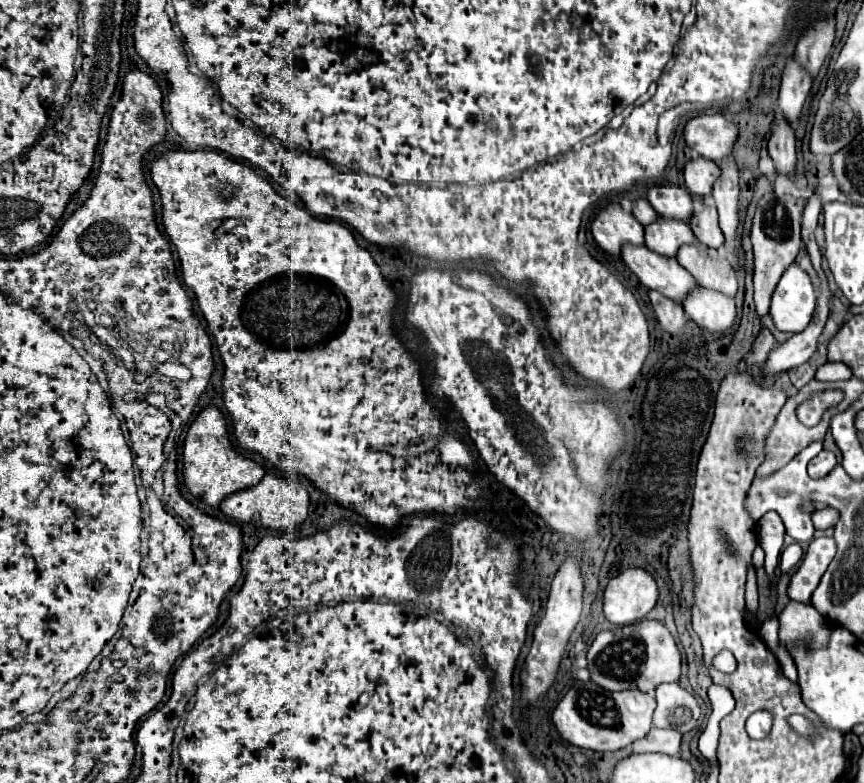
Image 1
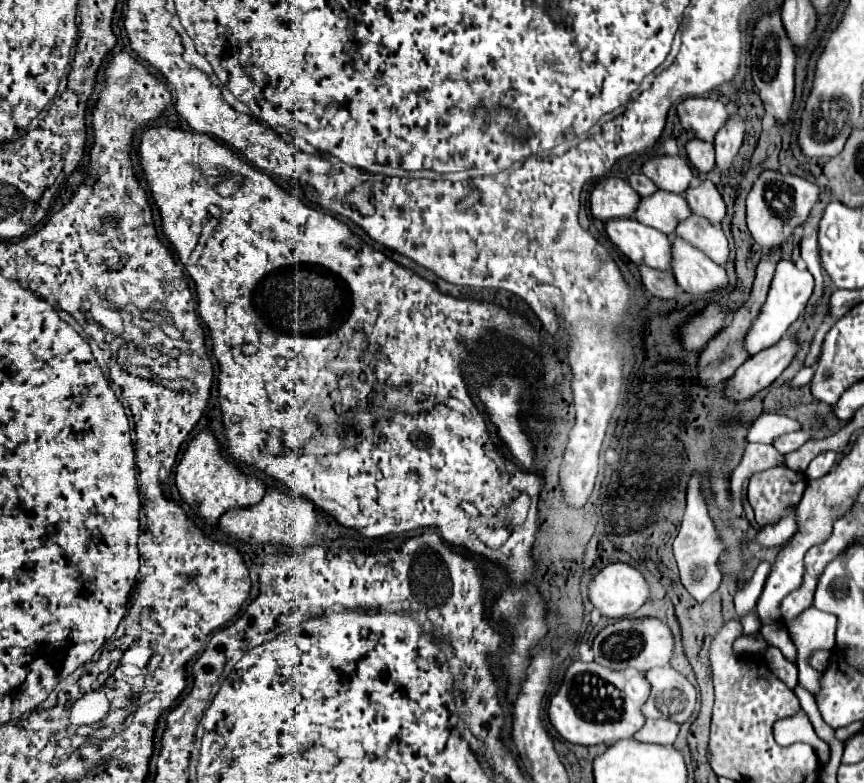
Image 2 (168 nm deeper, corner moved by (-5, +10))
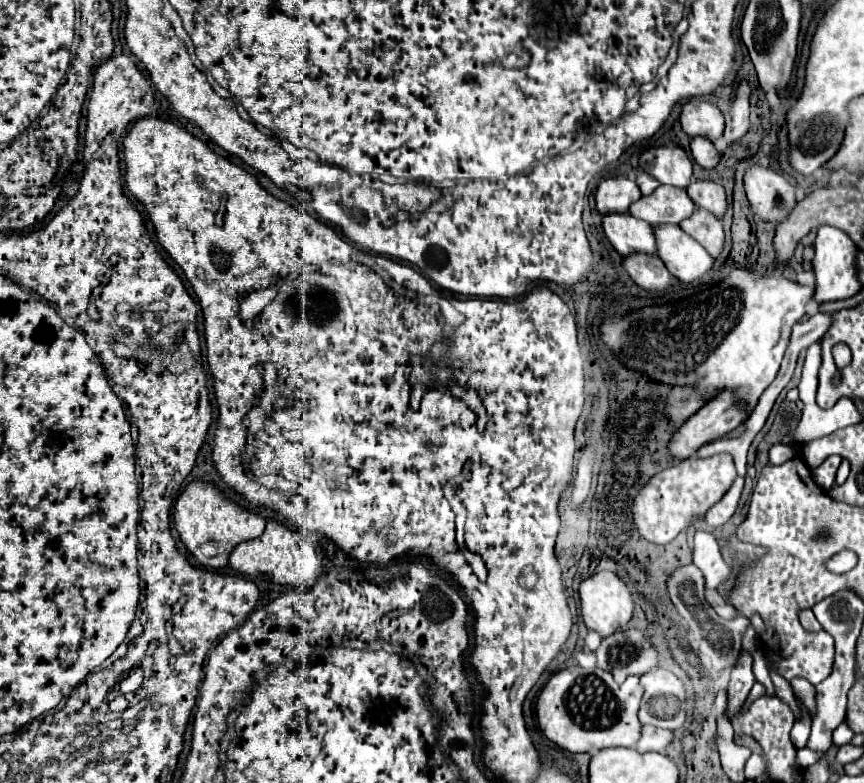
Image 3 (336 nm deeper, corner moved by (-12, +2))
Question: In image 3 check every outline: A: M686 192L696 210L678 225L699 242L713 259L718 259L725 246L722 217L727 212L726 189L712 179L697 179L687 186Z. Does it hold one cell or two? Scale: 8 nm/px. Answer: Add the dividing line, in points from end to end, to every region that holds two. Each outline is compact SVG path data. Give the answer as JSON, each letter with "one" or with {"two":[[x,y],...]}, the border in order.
{"A":{"two":[[696,207],[706,209],[721,219]]}}

